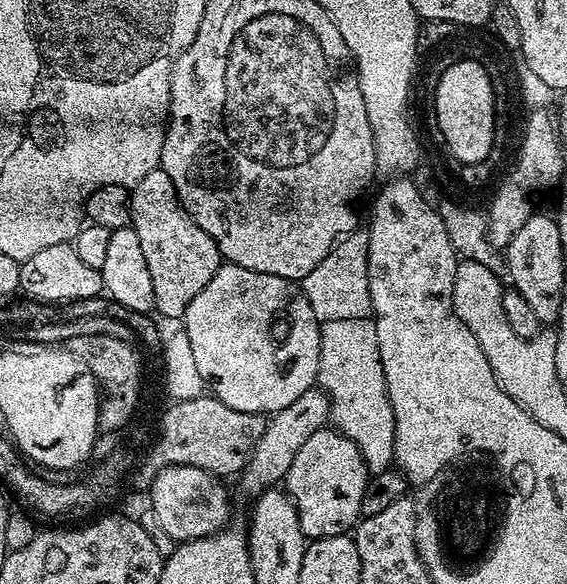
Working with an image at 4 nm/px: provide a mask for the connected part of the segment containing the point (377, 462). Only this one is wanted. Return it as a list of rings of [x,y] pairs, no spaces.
[[[373,318],[356,321],[328,321],[321,324],[320,365],[318,366],[317,386],[330,398],[330,423],[333,430],[348,437],[360,449],[371,475],[379,475],[391,470],[394,463],[394,442],[396,425],[388,389],[384,381],[384,365],[380,365],[380,341],[376,337]]]

